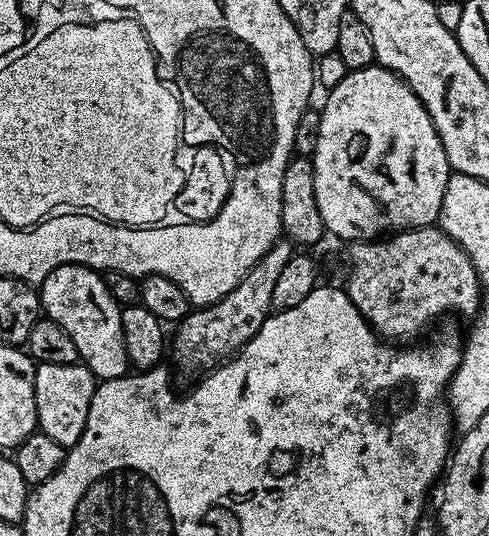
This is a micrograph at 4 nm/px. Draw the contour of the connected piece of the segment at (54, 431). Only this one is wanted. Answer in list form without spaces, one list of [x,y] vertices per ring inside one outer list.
[[[83,363],[37,364],[34,399],[39,432],[50,435],[54,443],[65,447],[78,443],[86,427],[86,415],[90,415],[90,399],[94,399],[97,384],[97,377]]]

